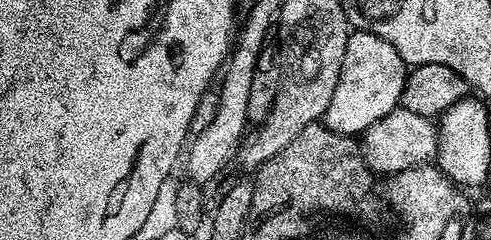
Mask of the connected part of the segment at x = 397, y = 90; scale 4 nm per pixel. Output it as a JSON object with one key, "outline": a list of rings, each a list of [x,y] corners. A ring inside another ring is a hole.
{"outline":[[[348,32],[340,78],[327,112],[321,118],[322,124],[335,133],[363,134],[377,119],[400,108],[408,72],[409,66],[397,55],[393,43],[385,43],[385,39],[372,33]]]}

